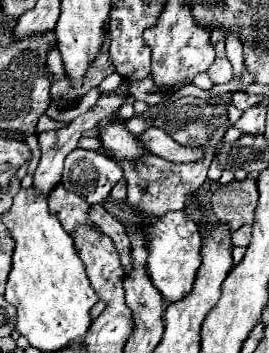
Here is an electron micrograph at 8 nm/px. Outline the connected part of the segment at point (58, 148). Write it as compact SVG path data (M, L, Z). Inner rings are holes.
M123 80L117 90L113 90L109 96L101 96L97 100L97 104L87 112L87 114L81 114L77 120L73 120L73 124L69 124L67 128L61 128L61 130L49 130L49 132L43 132L39 134L39 148L41 148L41 162L33 174L33 186L37 188L37 192L41 192L43 196L47 196L59 182L61 182L61 172L63 172L63 160L69 152L73 152L77 148L77 142L81 138L81 134L85 130L91 130L91 128L97 128L99 122L103 120L103 116L107 118L111 112L115 114L123 104L125 104L125 98L129 96L129 80Z

